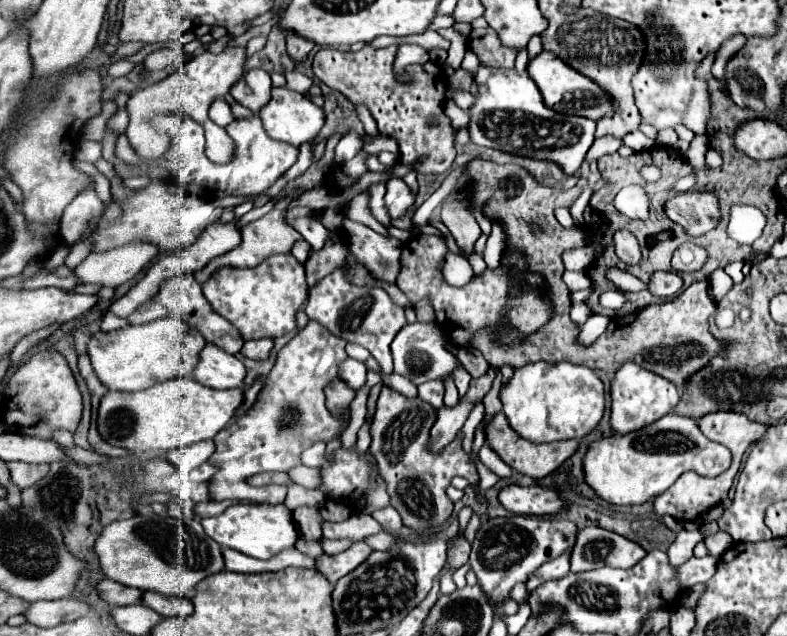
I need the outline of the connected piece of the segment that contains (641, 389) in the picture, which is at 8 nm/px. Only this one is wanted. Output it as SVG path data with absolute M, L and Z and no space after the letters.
M626 362L614 376L612 386L610 386L610 396L612 396L612 418L610 424L614 428L614 432L618 432L620 436L630 434L634 430L640 430L656 420L660 420L662 416L670 414L676 404L680 402L680 392L678 388L668 382L666 378L642 370L638 364L634 362Z

